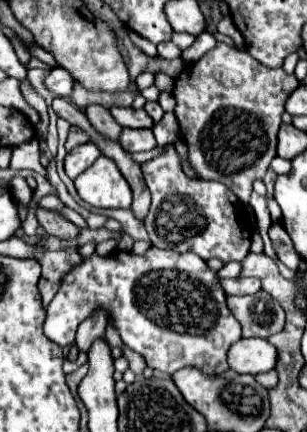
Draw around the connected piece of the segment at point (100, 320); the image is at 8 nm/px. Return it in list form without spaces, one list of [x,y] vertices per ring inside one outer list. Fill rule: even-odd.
[[[96,313],[96,317],[90,317],[80,325],[76,335],[76,347],[88,353],[96,339],[104,339],[104,331],[106,331],[106,317],[104,313]]]

